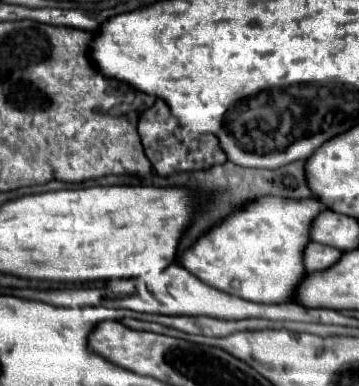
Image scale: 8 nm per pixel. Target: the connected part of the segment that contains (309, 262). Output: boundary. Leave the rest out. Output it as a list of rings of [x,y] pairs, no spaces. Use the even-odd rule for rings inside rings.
[[[311,241],[303,253],[303,265],[305,265],[307,273],[309,271],[321,271],[321,269],[331,267],[339,257],[341,257],[339,249]]]

